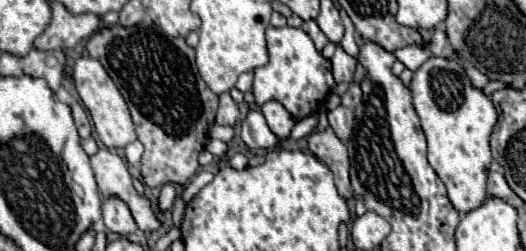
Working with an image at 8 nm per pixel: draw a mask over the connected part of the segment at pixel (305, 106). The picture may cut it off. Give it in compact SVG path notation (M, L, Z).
M269 27L267 29L267 49L269 63L261 69L255 69L253 95L255 103L263 105L265 101L279 101L295 119L303 119L309 113L315 113L327 99L335 81L331 75L331 61L325 59L305 35L303 29L293 27Z

